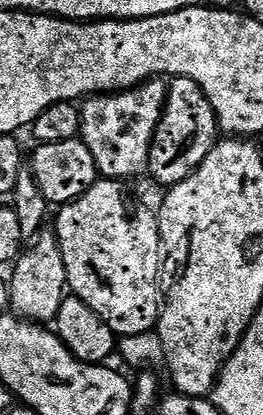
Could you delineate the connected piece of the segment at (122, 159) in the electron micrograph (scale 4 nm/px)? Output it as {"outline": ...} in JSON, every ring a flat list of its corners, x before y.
{"outline":[[150,78,135,87,109,94,94,94,81,101,80,138,88,150,92,150,92,158,96,158,98,171,105,179,133,181,149,169,150,150,154,146,154,135,162,120,162,112,166,109,167,95,167,81]]}

